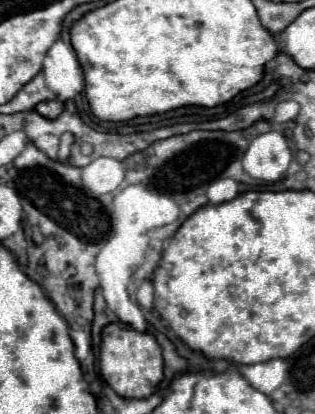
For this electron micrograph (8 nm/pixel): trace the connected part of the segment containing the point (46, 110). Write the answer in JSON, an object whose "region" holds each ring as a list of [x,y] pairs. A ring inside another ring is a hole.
{"region":[[[43,101],[35,107],[35,111],[39,111],[39,115],[47,117],[47,119],[55,119],[61,111],[63,111],[63,103],[59,101]]]}

